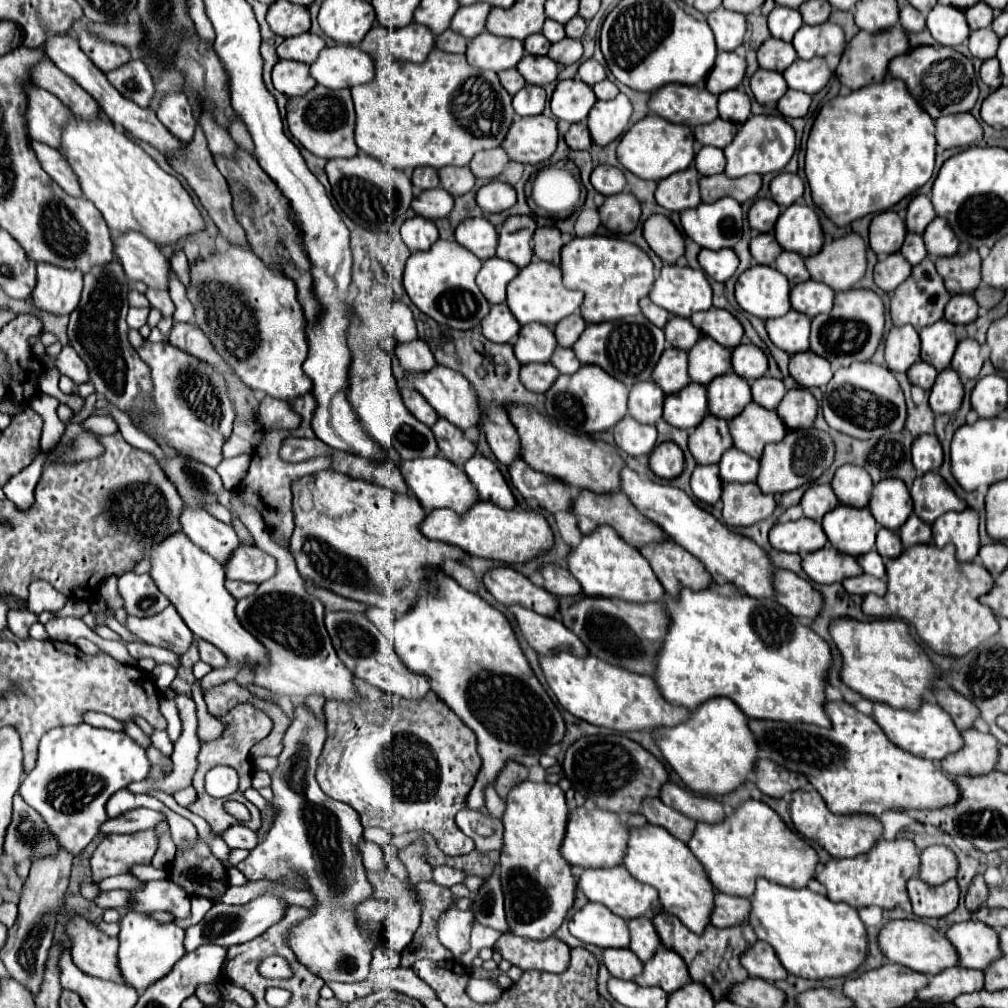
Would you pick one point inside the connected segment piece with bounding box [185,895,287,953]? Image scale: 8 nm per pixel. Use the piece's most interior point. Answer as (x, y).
(225, 925)

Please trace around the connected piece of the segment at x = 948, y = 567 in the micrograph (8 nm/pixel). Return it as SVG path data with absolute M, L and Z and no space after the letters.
M913 545L911 549L903 551L901 557L895 557L893 561L887 561L887 593L885 597L867 595L863 599L863 613L869 617L895 617L915 627L917 635L939 655L951 655L951 657L963 657L965 653L973 651L981 641L993 637L999 629L999 623L993 615L993 611L987 605L979 603L979 597L989 593L993 589L993 577L991 573L977 561L973 563L959 563L955 559L953 545L947 545L943 549L931 545Z

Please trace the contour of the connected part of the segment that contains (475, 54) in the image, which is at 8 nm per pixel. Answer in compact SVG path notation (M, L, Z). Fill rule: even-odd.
M483 31L467 47L467 61L477 69L491 69L495 73L515 67L525 55L523 41L491 35Z

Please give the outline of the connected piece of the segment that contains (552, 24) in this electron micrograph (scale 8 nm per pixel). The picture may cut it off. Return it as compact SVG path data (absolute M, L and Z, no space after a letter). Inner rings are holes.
M547 19L545 25L543 25L543 35L551 41L551 43L557 43L561 39L565 39L565 29L561 23L553 21L553 19Z

